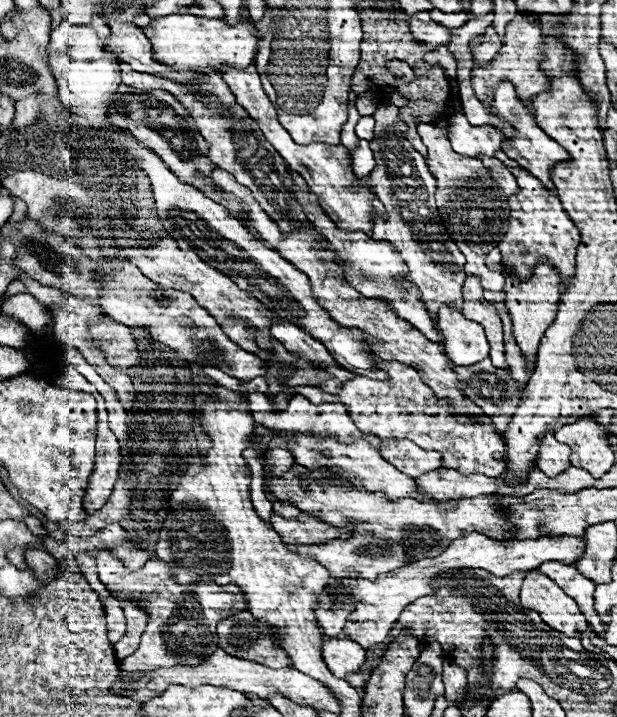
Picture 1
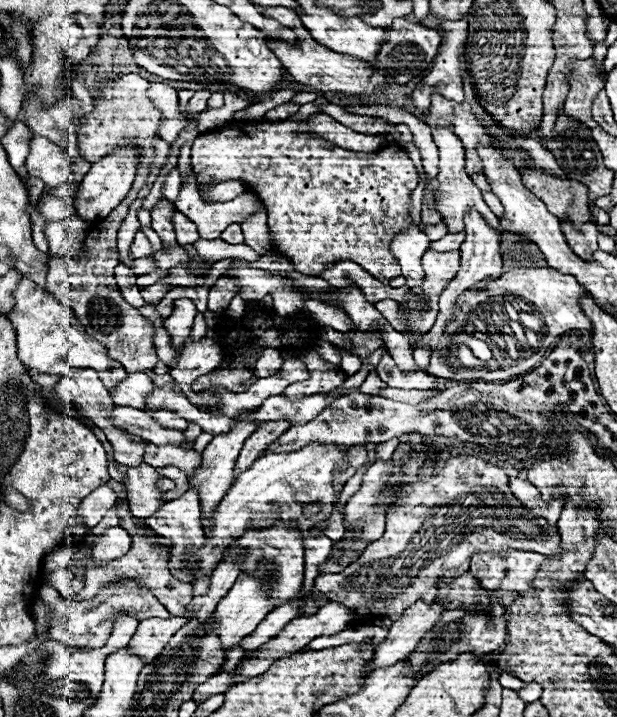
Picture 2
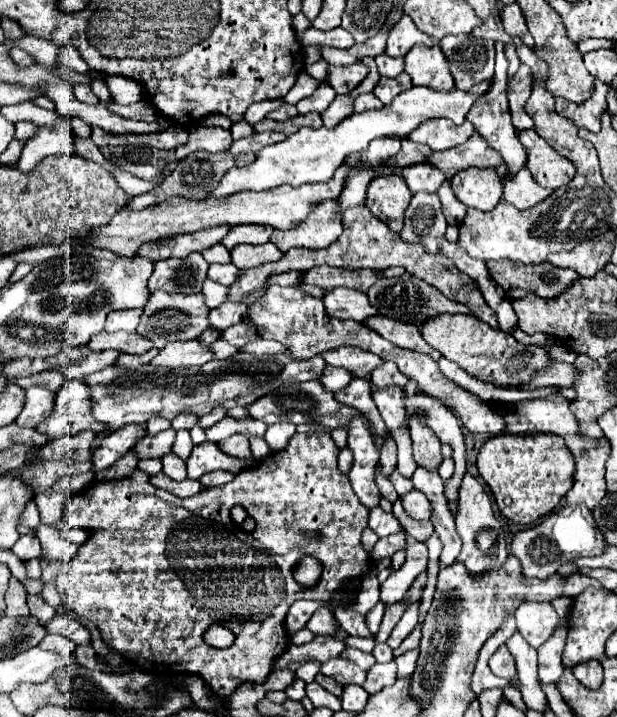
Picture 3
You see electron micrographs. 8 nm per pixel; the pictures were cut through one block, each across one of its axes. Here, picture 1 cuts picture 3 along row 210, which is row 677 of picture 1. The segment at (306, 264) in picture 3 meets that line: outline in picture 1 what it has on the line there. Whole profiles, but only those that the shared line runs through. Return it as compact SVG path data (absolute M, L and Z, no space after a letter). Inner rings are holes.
M370 668L368 670L358 670L358 672L350 672L350 676L346 676L346 680L354 688L366 688L366 680L370 680L370 672L372 672Z

